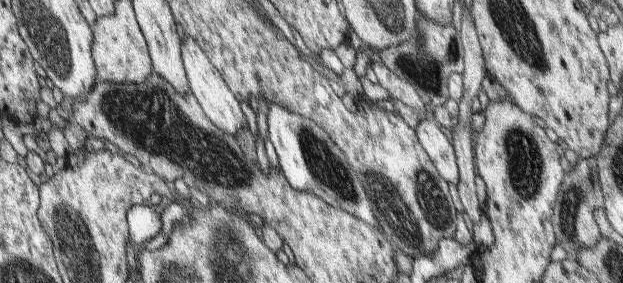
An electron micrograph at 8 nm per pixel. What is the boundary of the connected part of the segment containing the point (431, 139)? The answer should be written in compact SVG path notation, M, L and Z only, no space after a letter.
M420 118L414 131L421 148L429 157L439 176L445 183L457 185L458 168L453 148L441 132L441 128L435 124L435 121Z

